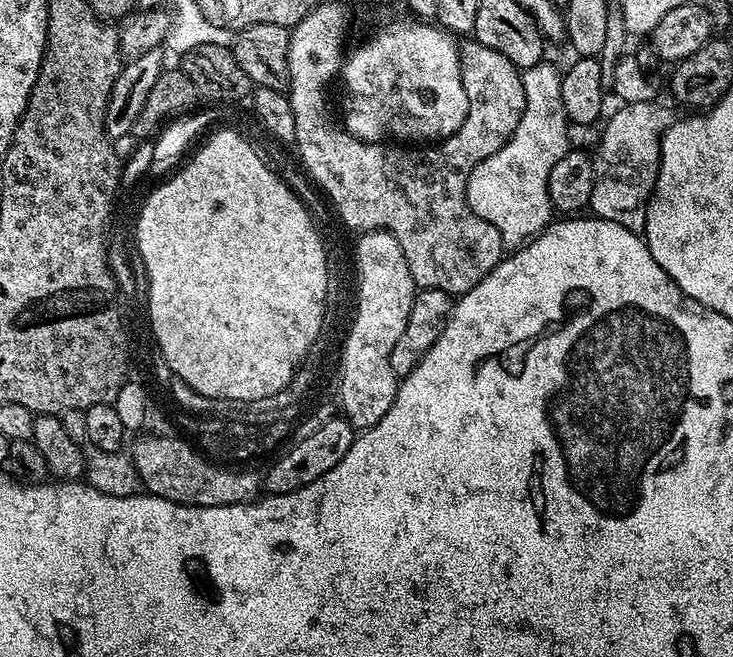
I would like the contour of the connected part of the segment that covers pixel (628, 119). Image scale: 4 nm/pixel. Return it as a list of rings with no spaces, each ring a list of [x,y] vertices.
[[[647,100],[624,104],[612,117],[609,115],[603,121],[604,133],[592,161],[596,180],[592,183],[591,211],[596,211],[593,213],[601,220],[618,222],[618,226],[626,226],[626,230],[637,234],[643,233],[648,217],[648,202],[656,186],[664,134],[674,123],[671,110],[656,103]]]

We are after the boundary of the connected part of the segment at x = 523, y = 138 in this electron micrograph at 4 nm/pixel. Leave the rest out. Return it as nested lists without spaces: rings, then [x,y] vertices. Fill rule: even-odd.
[[[543,60],[523,69],[521,76],[523,94],[526,95],[522,118],[506,146],[474,166],[466,186],[470,210],[498,230],[508,250],[527,245],[529,240],[548,227],[554,216],[548,193],[550,170],[554,170],[556,163],[570,151],[570,121],[562,106],[561,69],[556,68],[550,60]]]

